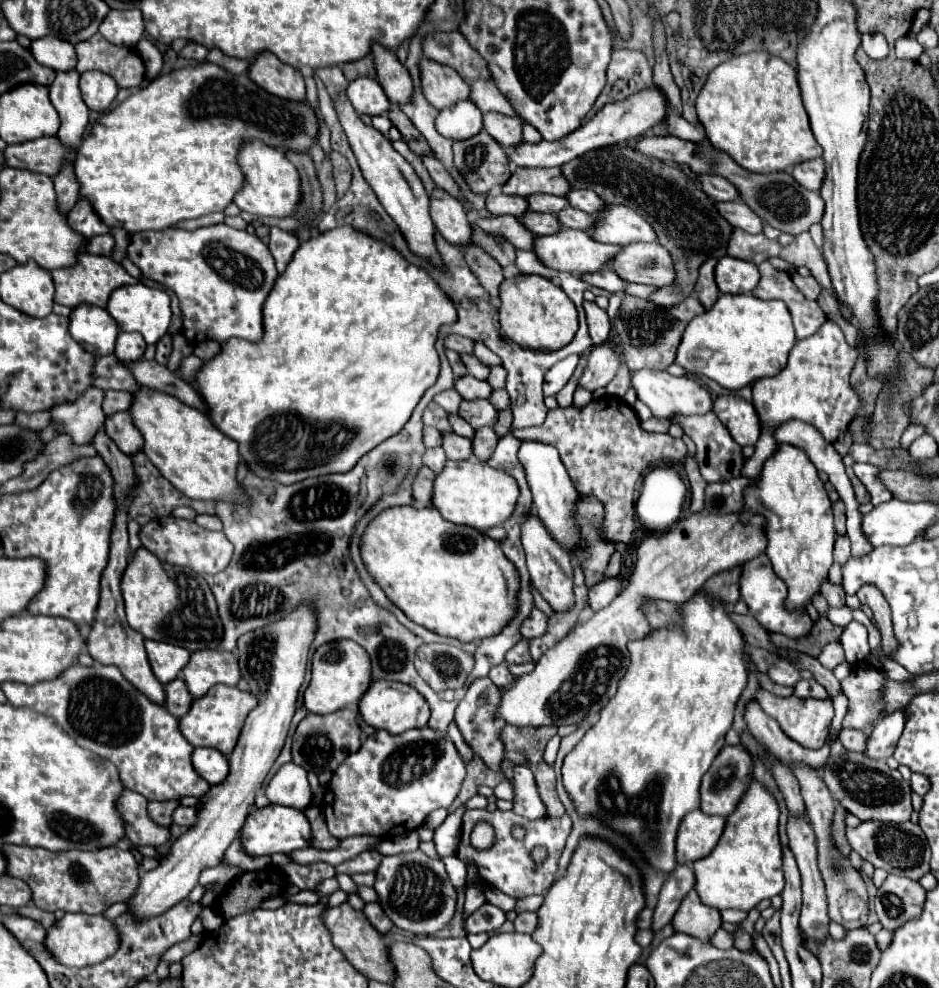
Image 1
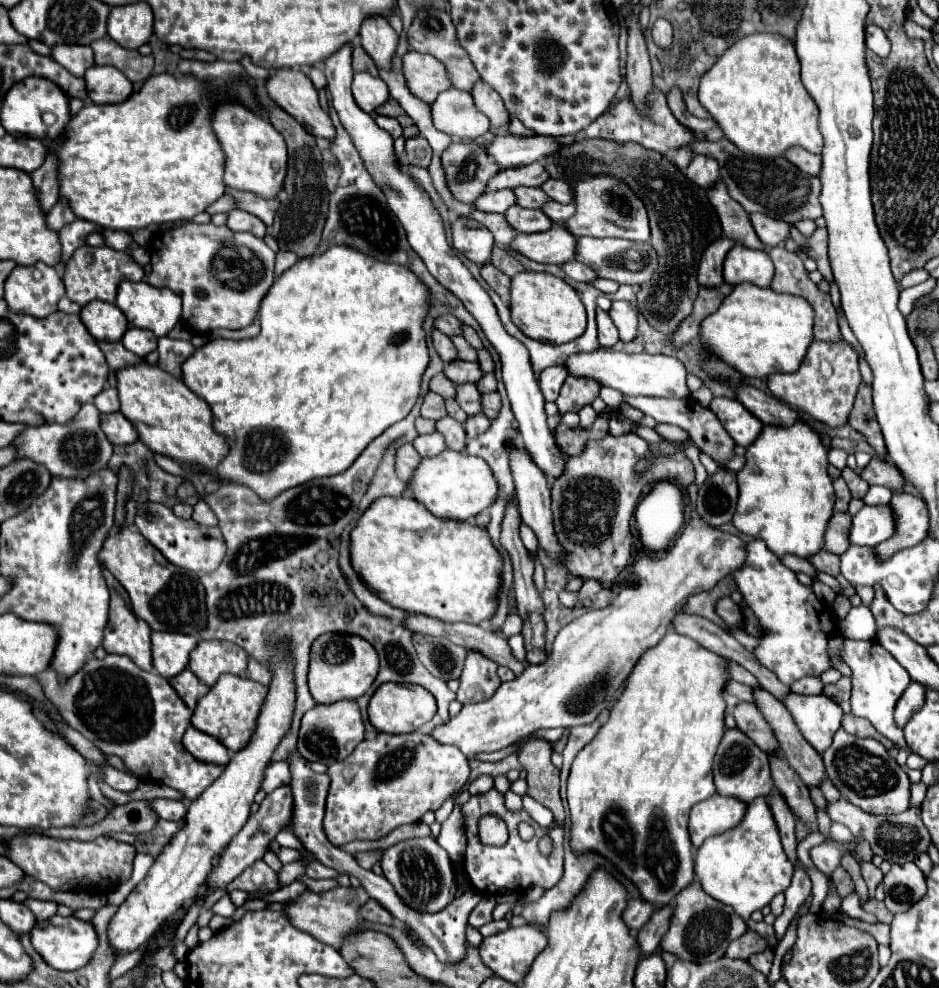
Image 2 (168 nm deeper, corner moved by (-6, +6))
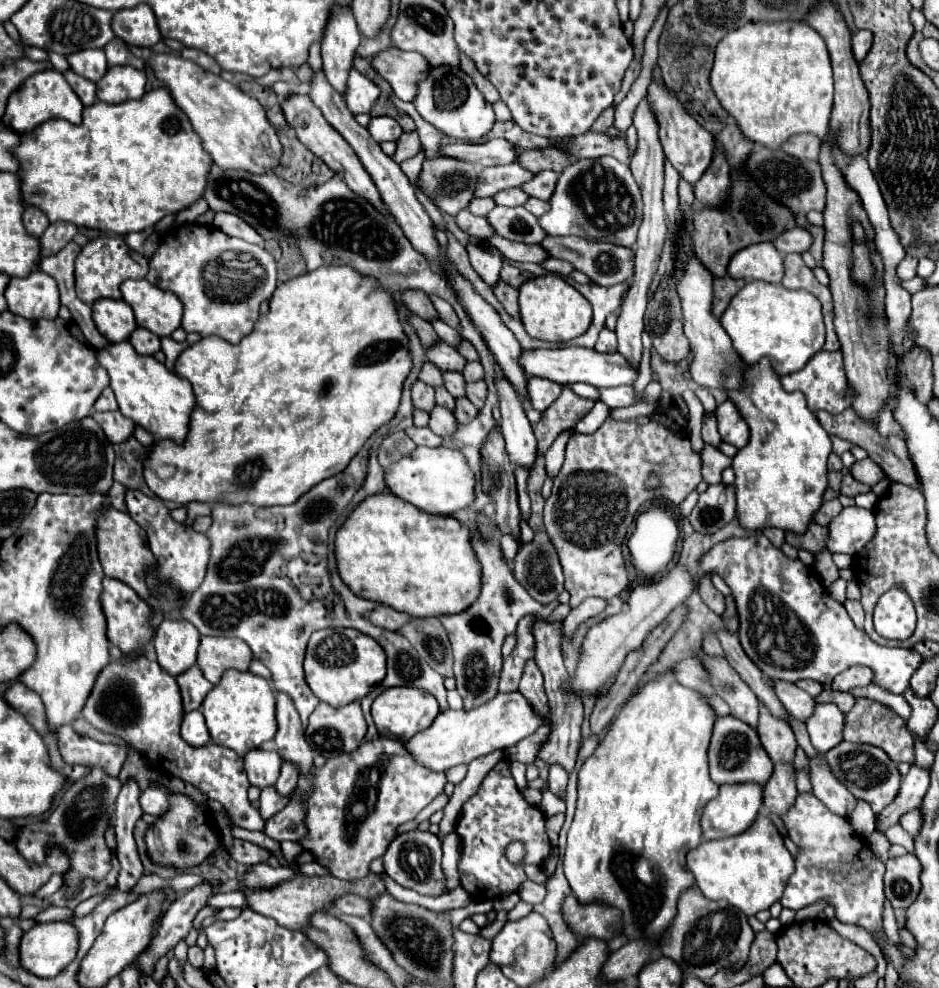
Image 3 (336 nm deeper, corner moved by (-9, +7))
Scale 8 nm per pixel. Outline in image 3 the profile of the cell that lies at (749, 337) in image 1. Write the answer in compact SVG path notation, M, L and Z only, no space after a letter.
M747 282L723 312L721 326L731 336L735 350L747 364L753 366L761 358L769 358L779 376L801 370L825 342L819 300L809 292L787 290L781 284L769 282Z

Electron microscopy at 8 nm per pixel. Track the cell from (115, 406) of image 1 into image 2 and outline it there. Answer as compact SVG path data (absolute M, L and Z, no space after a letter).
M106 387L96 399L94 399L96 407L102 411L102 413L114 413L120 409L120 401L118 401L118 393L114 387Z

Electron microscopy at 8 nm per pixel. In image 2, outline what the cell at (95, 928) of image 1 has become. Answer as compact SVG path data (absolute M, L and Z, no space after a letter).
M54 915L46 921L38 921L30 931L30 943L40 953L40 957L58 971L74 971L86 965L96 951L98 939L90 921L80 921L76 917L60 917Z

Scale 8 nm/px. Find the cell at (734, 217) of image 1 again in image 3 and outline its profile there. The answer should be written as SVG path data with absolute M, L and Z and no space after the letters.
M787 228L783 230L775 240L773 240L773 246L781 252L781 254L801 254L805 250L809 250L813 238L807 230L803 228Z

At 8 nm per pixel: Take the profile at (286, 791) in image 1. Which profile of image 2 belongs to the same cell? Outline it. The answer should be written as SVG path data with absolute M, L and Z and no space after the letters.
M272 761L268 763L268 767L264 769L264 781L262 781L262 789L266 793L274 791L280 785L288 785L290 783L290 769L286 761Z

